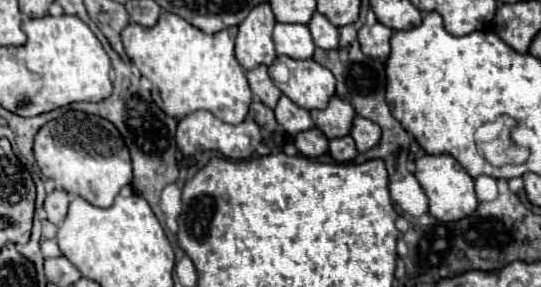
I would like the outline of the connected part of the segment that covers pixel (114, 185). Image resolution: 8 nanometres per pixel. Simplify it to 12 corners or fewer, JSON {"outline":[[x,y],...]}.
{"outline":[[65,112],[35,136],[41,172],[69,194],[113,206],[133,180],[105,118]]}

